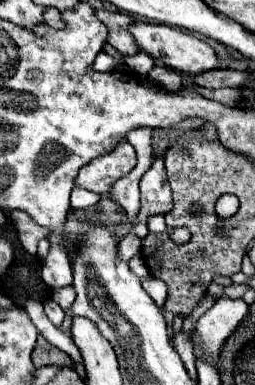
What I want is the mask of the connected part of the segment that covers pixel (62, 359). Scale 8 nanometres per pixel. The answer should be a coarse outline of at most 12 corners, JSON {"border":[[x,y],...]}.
{"border":[[39,336],[33,364],[75,366],[65,352]]}

